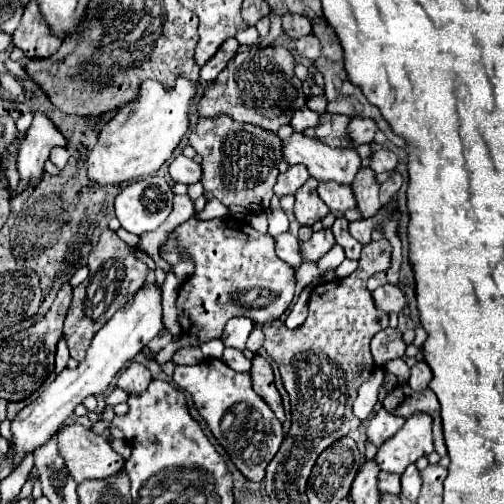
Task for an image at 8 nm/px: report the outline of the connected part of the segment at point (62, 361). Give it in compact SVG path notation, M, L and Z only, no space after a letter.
M60 339L60 343L58 343L58 349L56 349L56 373L62 373L64 369L66 369L66 361L70 359L70 355L68 355L68 345L66 345L66 341L64 339Z

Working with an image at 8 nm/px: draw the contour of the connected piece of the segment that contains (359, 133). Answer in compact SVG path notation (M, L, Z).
M354 117L348 125L348 139L350 139L350 147L358 147L364 143L372 143L374 133L378 131L376 123L372 119L358 119Z

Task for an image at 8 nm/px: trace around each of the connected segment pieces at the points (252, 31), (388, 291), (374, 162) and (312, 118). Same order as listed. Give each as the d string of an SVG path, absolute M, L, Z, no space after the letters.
M248 27L242 33L238 33L236 41L240 45L254 45L254 43L258 43L258 31L256 31L256 27Z
M384 285L378 287L376 291L372 291L372 299L376 303L376 307L384 313L400 313L402 307L406 307L406 297L404 293L398 289L398 285Z
M378 149L376 153L372 153L370 167L374 169L374 173L394 171L396 165L398 165L398 157L396 157L396 153L392 153L392 151L388 151L388 149Z
M304 105L302 109L298 109L298 111L292 115L290 127L292 127L294 131L304 131L304 129L308 129L308 127L316 127L316 125L318 125L318 119L320 119L320 115L314 113L314 111L310 111L310 109Z

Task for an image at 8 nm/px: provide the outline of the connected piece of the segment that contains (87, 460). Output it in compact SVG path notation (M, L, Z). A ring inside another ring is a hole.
M80 423L64 425L58 431L58 453L62 455L68 475L80 483L84 479L106 479L110 475L116 475L124 467L124 459L110 447L108 441L104 441L100 435L96 435L92 429L82 427Z

